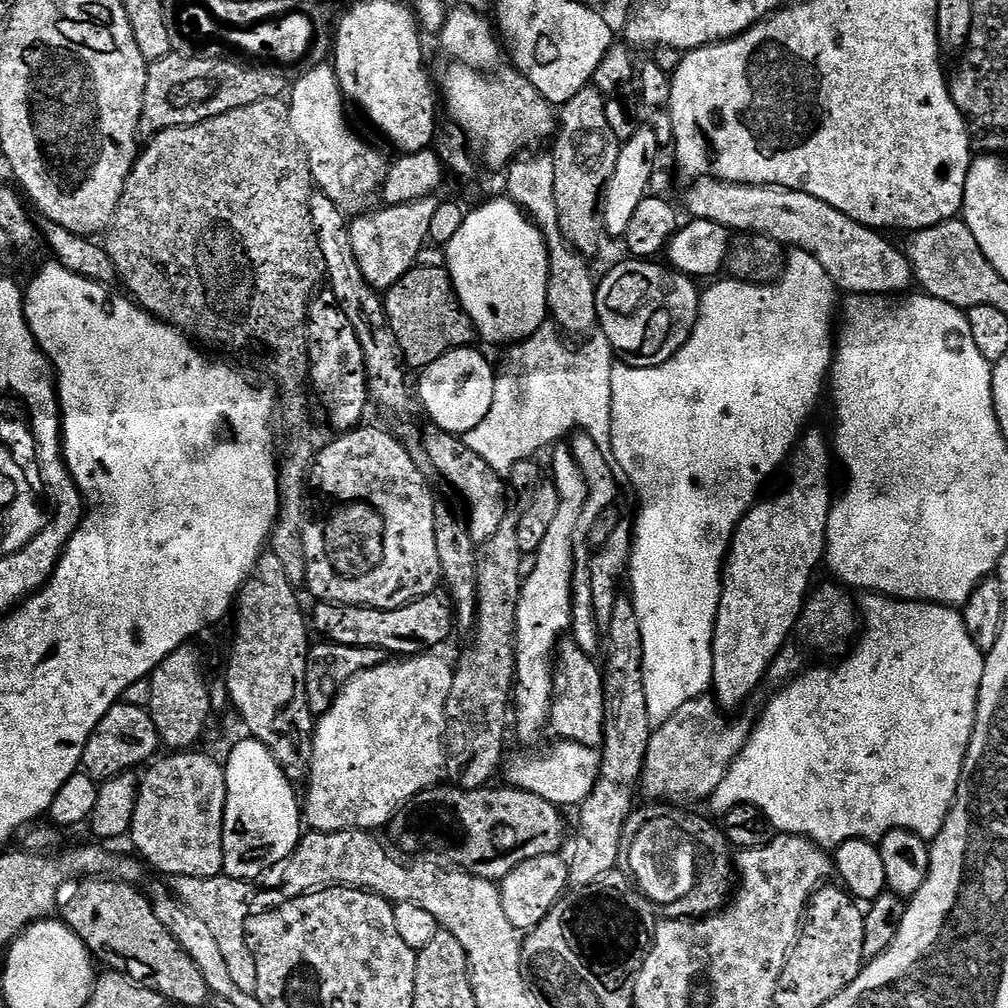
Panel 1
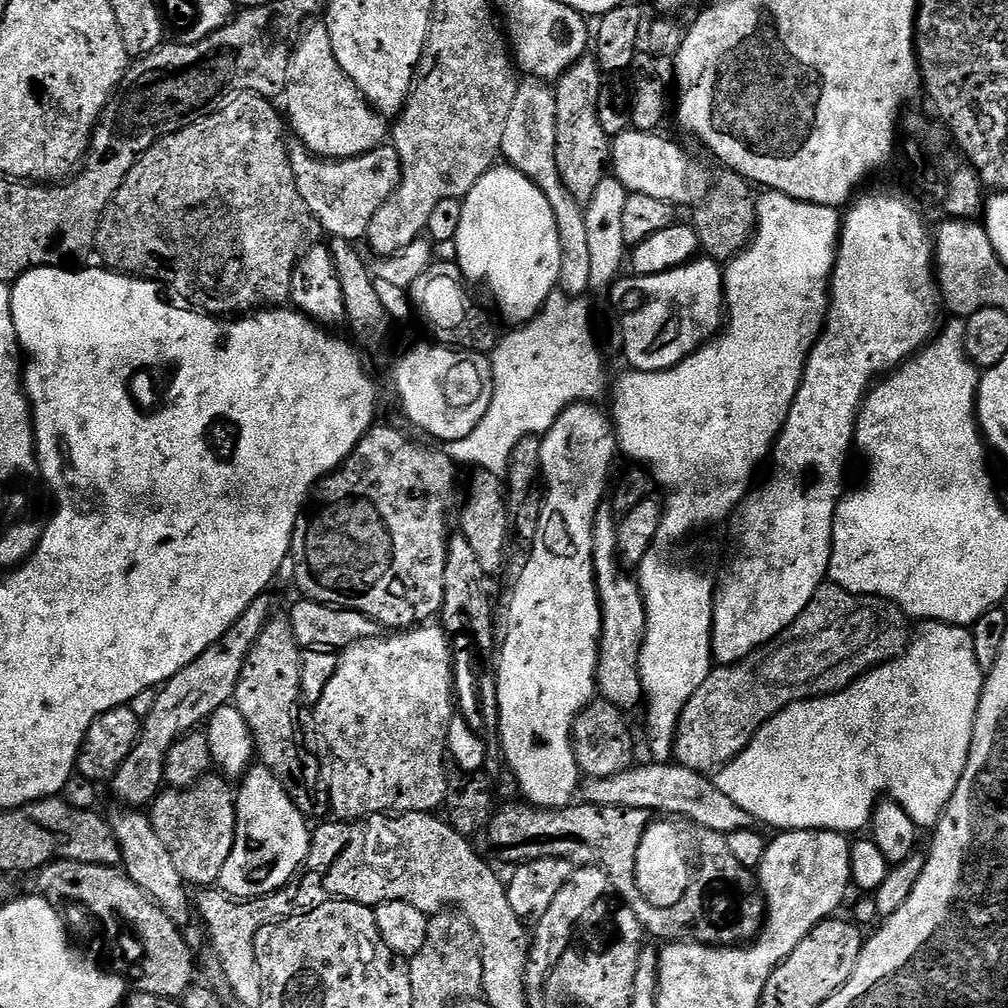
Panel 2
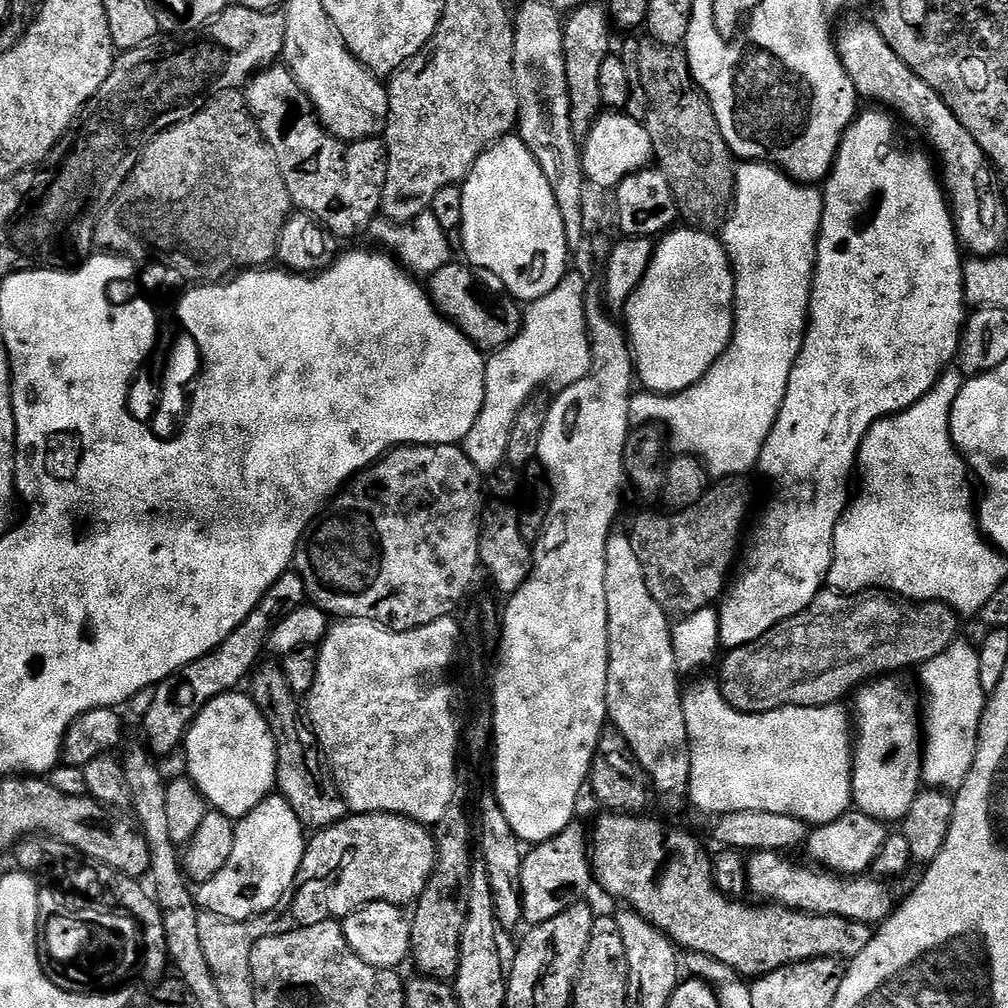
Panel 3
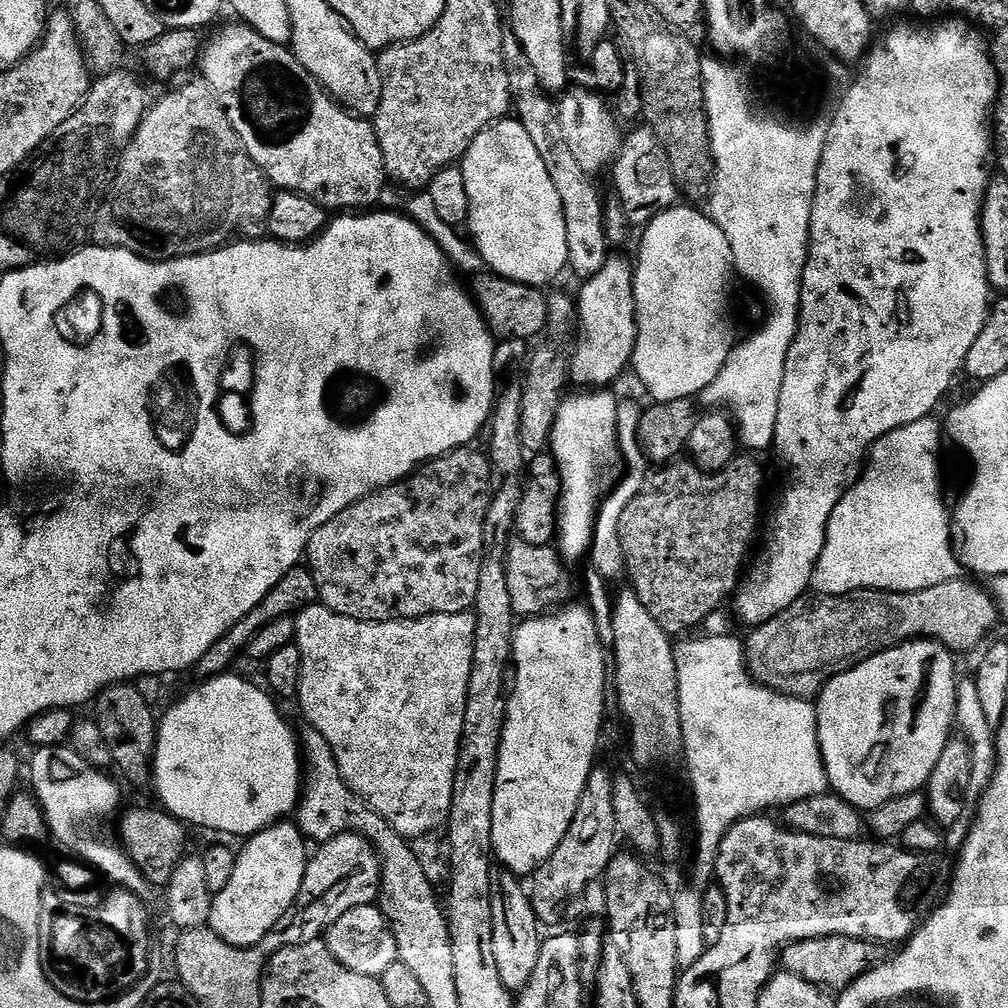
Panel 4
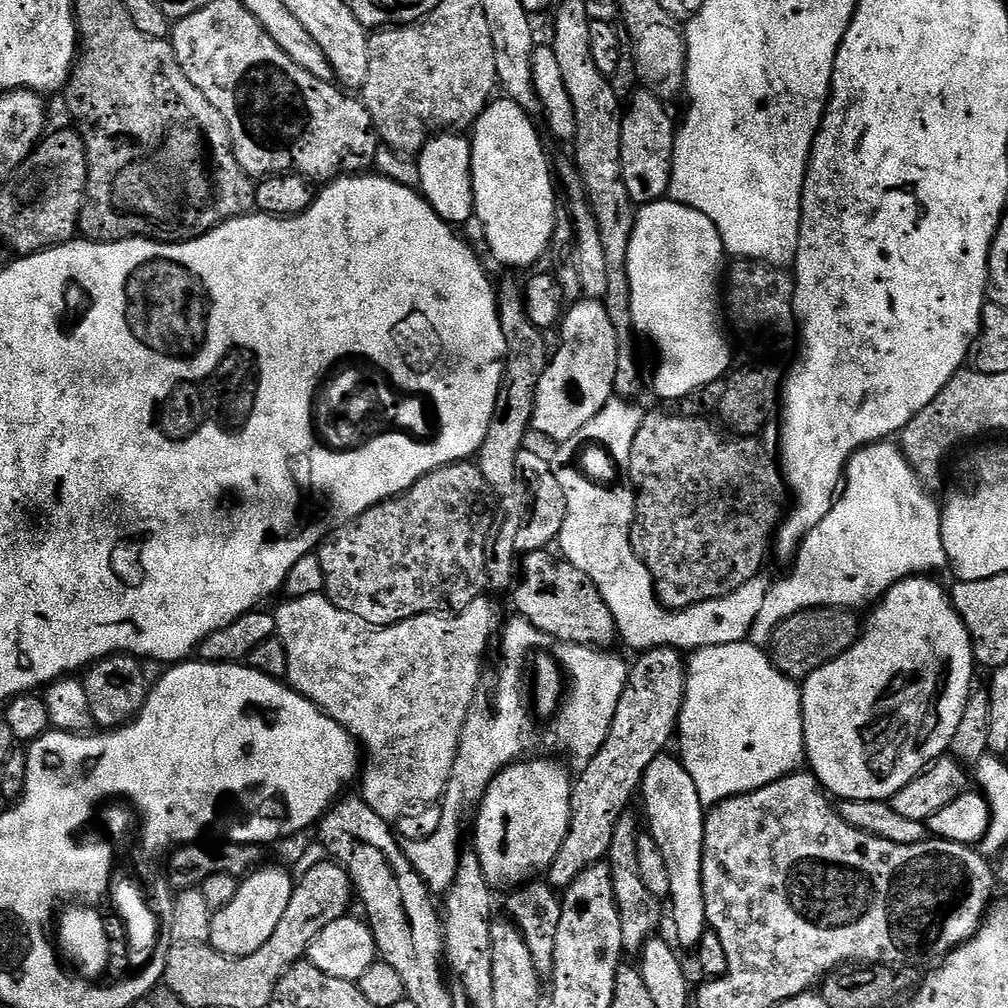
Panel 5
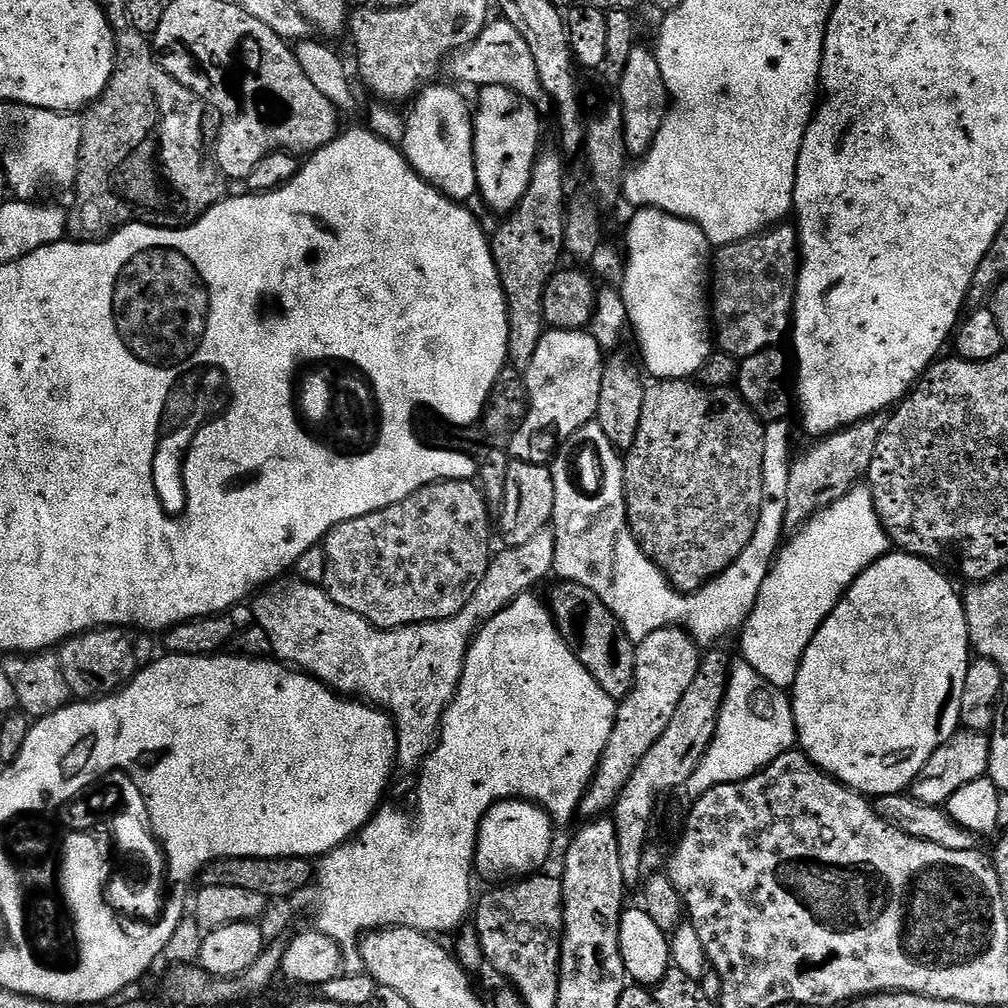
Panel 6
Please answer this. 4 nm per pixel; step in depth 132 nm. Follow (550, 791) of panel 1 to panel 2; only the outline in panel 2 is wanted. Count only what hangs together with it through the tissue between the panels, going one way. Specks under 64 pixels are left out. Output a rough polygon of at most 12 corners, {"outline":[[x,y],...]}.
{"outline":[[637,763],[583,785],[598,806],[692,820],[725,834],[754,821],[715,779]]}

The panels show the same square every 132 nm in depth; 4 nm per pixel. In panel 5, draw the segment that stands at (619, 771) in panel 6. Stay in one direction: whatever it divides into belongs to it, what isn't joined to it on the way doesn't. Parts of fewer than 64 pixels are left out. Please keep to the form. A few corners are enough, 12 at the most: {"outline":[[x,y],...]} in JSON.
{"outline":[[635,657],[602,750],[579,769],[547,883],[610,850],[646,766],[673,743],[688,669]]}

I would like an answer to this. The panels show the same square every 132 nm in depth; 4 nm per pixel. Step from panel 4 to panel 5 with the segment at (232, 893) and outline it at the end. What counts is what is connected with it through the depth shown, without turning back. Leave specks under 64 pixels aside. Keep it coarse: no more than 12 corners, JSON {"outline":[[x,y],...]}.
{"outline":[[261,866],[212,913],[208,943],[224,956],[266,946],[294,887]]}

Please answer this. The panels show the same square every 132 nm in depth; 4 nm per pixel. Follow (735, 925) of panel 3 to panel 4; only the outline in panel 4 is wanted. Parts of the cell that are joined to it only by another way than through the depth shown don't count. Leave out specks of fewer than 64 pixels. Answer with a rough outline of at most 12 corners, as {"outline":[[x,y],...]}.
{"outline":[[845,936],[783,949],[783,971],[843,990],[881,963],[881,945]]}

